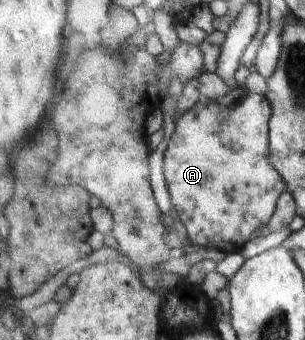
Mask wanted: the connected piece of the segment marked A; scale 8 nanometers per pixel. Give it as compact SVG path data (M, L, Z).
M245 92L239 103L224 106L209 98L202 98L177 120L178 130L166 154L166 176L172 192L172 202L180 218L190 230L191 242L206 249L234 252L240 250L261 226L269 225L278 210L287 182L272 162L271 99Z

